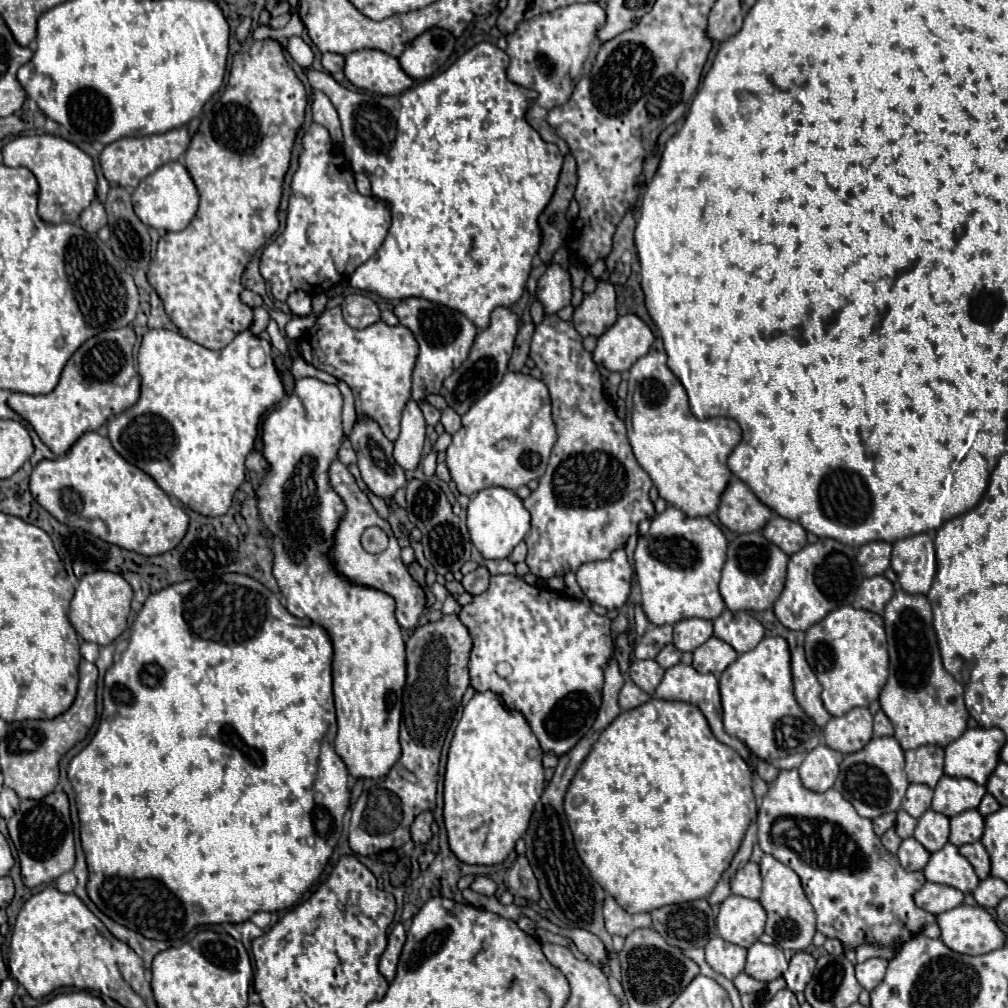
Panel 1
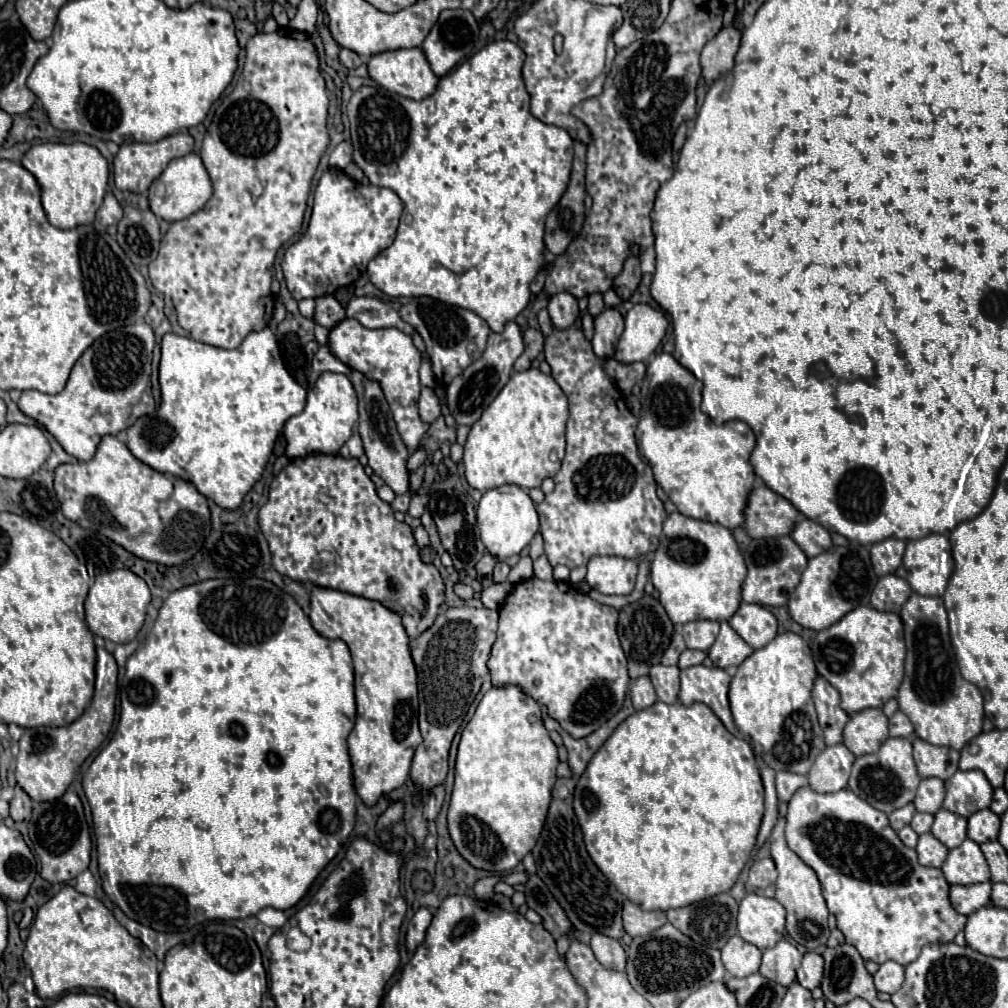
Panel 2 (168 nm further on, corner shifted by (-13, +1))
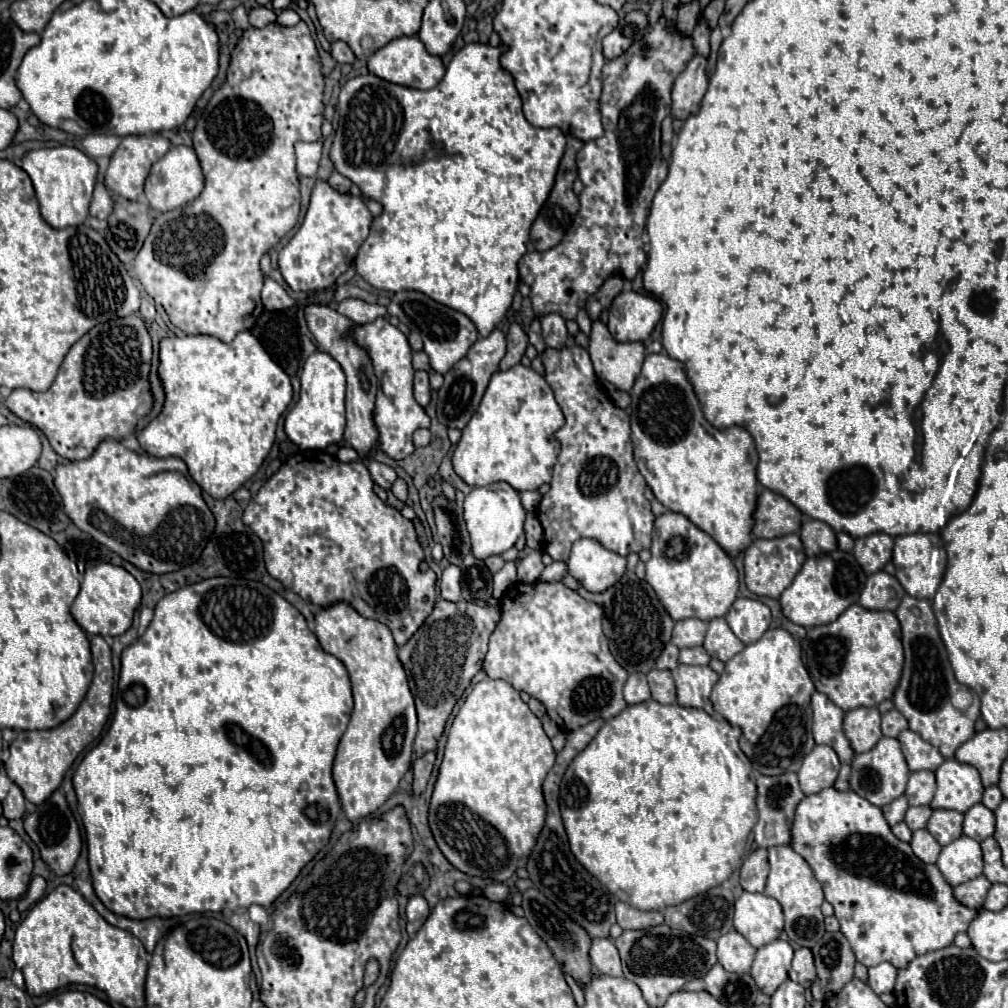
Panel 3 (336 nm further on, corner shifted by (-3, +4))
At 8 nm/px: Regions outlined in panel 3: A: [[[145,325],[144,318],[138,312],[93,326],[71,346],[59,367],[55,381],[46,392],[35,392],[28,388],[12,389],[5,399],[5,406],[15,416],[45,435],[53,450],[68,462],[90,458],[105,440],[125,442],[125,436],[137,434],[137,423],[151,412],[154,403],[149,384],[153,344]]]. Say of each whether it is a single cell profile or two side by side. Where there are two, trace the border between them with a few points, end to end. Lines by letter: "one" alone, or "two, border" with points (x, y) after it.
A: one

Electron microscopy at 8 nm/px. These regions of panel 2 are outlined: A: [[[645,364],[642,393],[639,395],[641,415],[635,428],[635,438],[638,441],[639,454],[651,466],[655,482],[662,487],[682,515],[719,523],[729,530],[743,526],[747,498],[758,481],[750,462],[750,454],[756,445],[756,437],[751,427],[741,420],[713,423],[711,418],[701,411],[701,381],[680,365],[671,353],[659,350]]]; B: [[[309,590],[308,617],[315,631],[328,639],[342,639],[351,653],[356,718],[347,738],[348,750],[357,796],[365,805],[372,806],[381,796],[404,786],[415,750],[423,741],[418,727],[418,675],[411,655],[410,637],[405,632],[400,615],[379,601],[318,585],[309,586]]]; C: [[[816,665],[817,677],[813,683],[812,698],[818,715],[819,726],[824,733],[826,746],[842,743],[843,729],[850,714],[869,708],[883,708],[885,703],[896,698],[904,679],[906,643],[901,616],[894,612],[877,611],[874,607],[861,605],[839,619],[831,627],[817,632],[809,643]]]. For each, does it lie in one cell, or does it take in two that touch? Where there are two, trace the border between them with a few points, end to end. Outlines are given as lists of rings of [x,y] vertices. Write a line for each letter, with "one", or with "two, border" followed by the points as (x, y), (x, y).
A: one
B: one
C: two, border (818, 675), (820, 674), (838, 692), (840, 706), (850, 713)

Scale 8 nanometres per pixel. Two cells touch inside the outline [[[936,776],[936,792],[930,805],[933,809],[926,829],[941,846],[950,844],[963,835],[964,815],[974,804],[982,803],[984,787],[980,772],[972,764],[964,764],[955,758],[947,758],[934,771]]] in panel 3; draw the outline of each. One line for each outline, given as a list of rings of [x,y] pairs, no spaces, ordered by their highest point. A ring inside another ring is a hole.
[[[947,758],[934,773],[936,792],[930,802],[931,808],[955,810],[965,815],[974,804],[982,803],[982,778],[972,764]]]
[[[933,809],[926,829],[943,847],[963,835],[963,821],[964,815],[961,812]]]

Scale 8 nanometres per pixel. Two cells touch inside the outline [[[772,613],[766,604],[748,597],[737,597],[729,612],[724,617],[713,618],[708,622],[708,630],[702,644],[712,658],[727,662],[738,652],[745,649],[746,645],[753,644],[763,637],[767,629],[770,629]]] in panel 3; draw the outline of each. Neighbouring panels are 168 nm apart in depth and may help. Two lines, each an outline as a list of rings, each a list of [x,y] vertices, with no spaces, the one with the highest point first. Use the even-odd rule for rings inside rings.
[[[737,597],[724,616],[735,636],[745,645],[753,644],[770,629],[772,613],[766,604],[748,597]]]
[[[724,617],[713,618],[708,622],[708,630],[702,645],[711,655],[711,659],[718,658],[723,663],[733,658],[746,646],[735,636]]]

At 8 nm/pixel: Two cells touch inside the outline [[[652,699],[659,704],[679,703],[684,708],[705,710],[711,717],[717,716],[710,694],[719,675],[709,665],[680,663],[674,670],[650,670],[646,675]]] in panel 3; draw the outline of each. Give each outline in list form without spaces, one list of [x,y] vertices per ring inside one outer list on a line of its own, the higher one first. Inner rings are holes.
[[[680,663],[672,670],[676,687],[677,703],[684,708],[705,710],[711,717],[717,716],[710,694],[719,675],[709,665],[688,665]]]
[[[650,670],[646,675],[652,699],[659,704],[677,703],[676,687],[670,670]]]

